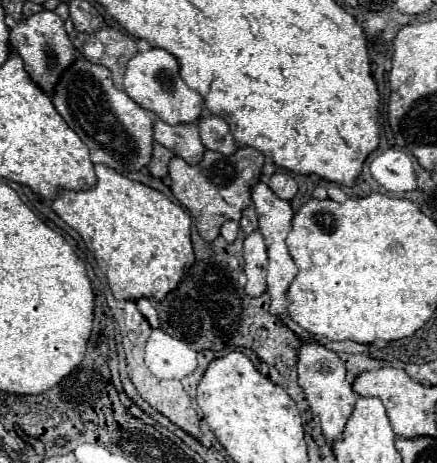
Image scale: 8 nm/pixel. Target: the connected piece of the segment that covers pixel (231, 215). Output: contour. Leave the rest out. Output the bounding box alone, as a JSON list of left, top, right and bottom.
[169,146,265,242]

